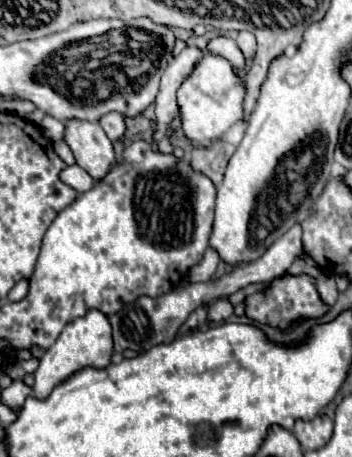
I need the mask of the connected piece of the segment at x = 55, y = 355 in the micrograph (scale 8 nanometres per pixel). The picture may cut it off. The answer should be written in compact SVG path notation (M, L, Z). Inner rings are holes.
M87 310L85 316L67 324L63 328L61 336L57 338L57 342L41 356L39 368L33 374L35 376L33 394L39 400L47 398L53 392L53 388L57 384L61 384L61 380L69 378L73 372L81 370L81 368L87 368L87 366L93 366L93 368L109 366L111 354L113 354L113 340L111 340L111 326L109 326L107 316L99 310Z

